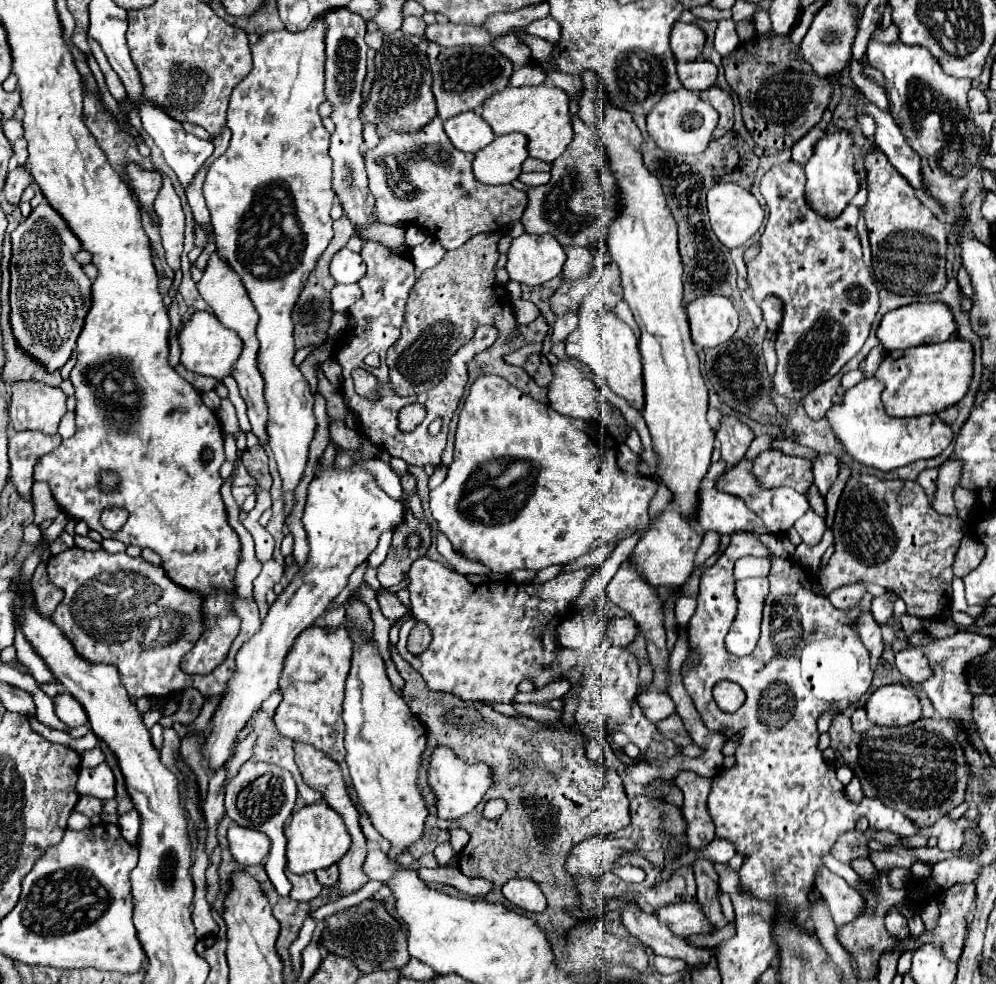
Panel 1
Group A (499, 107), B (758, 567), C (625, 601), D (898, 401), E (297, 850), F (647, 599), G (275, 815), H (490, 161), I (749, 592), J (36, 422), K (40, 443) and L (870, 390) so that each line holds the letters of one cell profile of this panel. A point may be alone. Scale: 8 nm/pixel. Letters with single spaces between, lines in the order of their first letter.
A
B
C F
D
E
G
H
I
J
K
L

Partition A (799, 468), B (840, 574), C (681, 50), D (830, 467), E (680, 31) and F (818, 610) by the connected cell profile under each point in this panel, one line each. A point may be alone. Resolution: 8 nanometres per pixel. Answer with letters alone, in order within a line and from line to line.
A
B
C E
D
F

